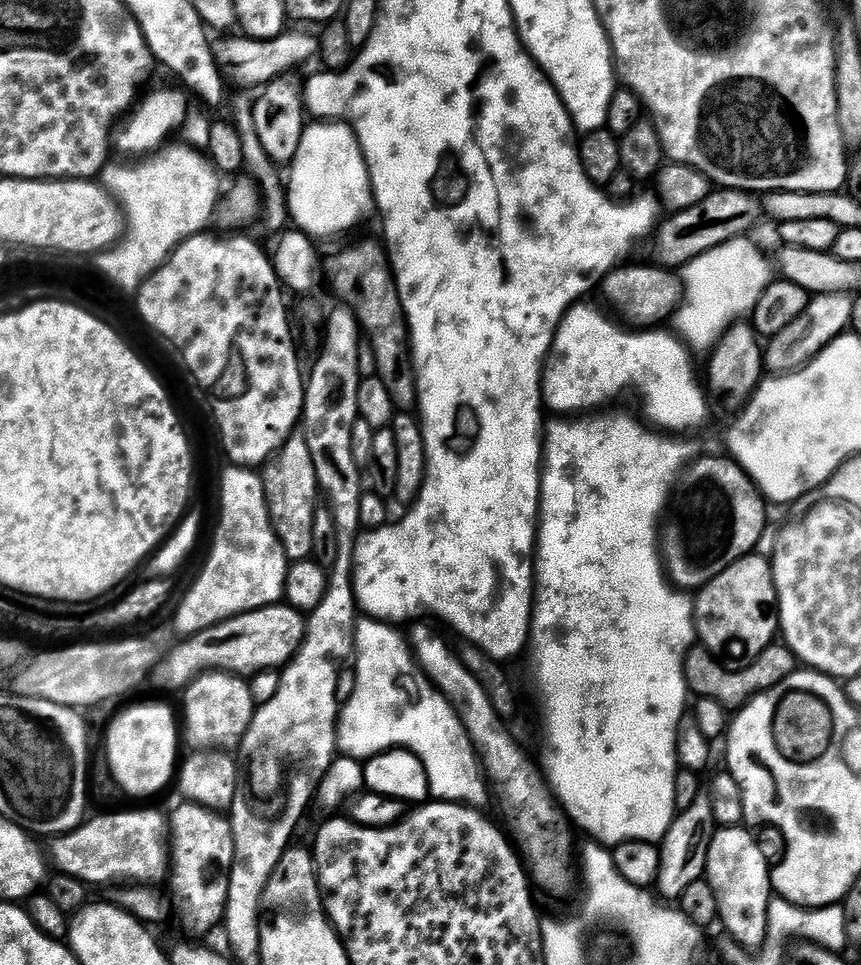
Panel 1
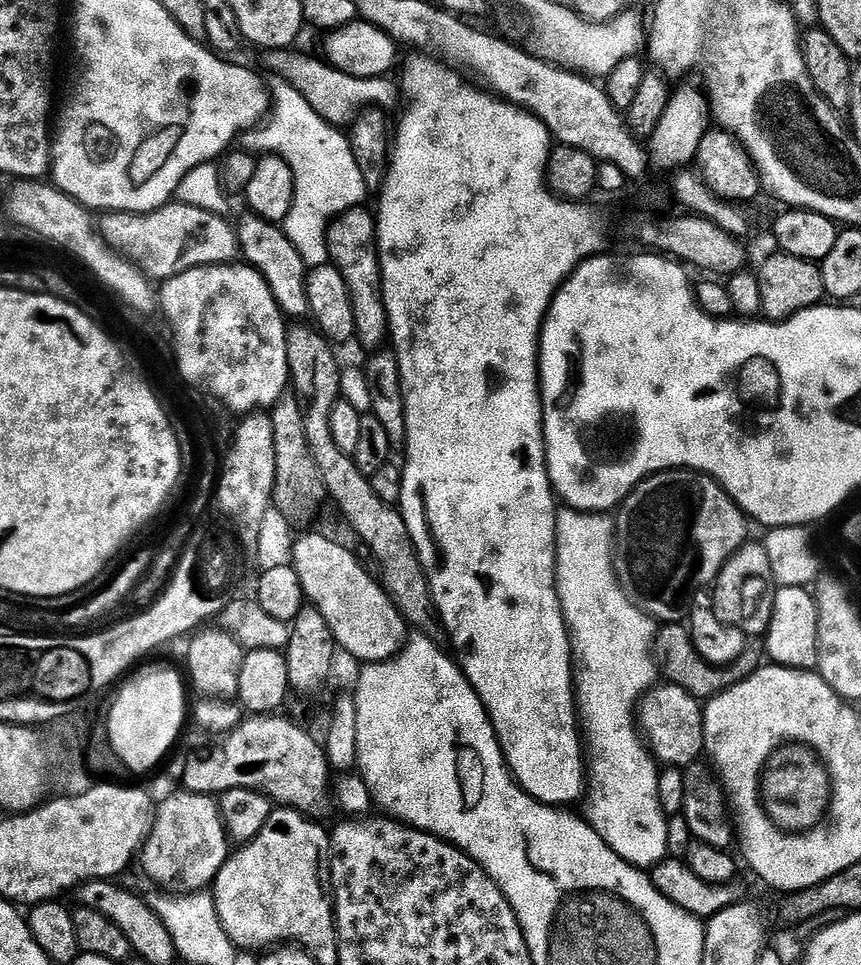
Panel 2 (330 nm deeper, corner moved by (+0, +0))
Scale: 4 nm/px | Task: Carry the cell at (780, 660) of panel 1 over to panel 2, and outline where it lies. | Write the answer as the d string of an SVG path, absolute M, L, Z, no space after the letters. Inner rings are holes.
M665 623L654 636L654 659L659 675L665 681L690 694L696 700L707 702L719 692L726 692L738 682L751 676L762 664L762 644L759 639L749 639L748 645L734 658L732 664L708 664L692 641L691 631L683 623Z

